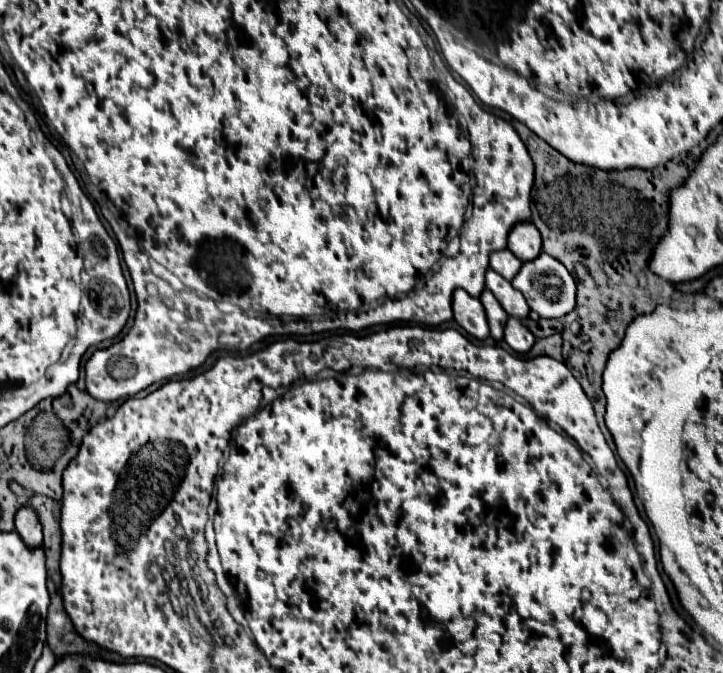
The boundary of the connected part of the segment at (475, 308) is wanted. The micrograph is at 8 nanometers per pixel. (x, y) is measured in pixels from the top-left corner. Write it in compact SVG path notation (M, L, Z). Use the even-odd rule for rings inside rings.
M461 288L453 296L453 314L455 314L457 324L471 336L475 336L479 340L489 336L489 326L487 326L487 318L485 318L485 310L483 310L481 302L477 298L469 296Z

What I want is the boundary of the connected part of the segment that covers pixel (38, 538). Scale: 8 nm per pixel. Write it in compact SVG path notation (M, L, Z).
M23 506L17 516L15 516L15 530L21 536L21 540L29 546L29 548L37 548L43 546L43 532L41 532L41 524L37 520L37 512L29 506Z

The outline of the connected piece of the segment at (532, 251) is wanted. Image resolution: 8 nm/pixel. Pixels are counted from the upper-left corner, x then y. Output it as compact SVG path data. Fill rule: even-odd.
M531 222L517 224L509 234L507 246L519 260L535 260L541 254L541 234Z

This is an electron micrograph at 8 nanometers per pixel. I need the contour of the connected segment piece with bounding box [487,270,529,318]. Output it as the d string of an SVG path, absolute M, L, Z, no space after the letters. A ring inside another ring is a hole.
M493 270L487 272L487 288L495 294L495 298L501 302L501 306L505 308L505 312L509 316L513 316L513 318L529 316L529 306L527 306L523 294L519 290L515 290L511 286L511 282L507 282L503 276L499 276Z

